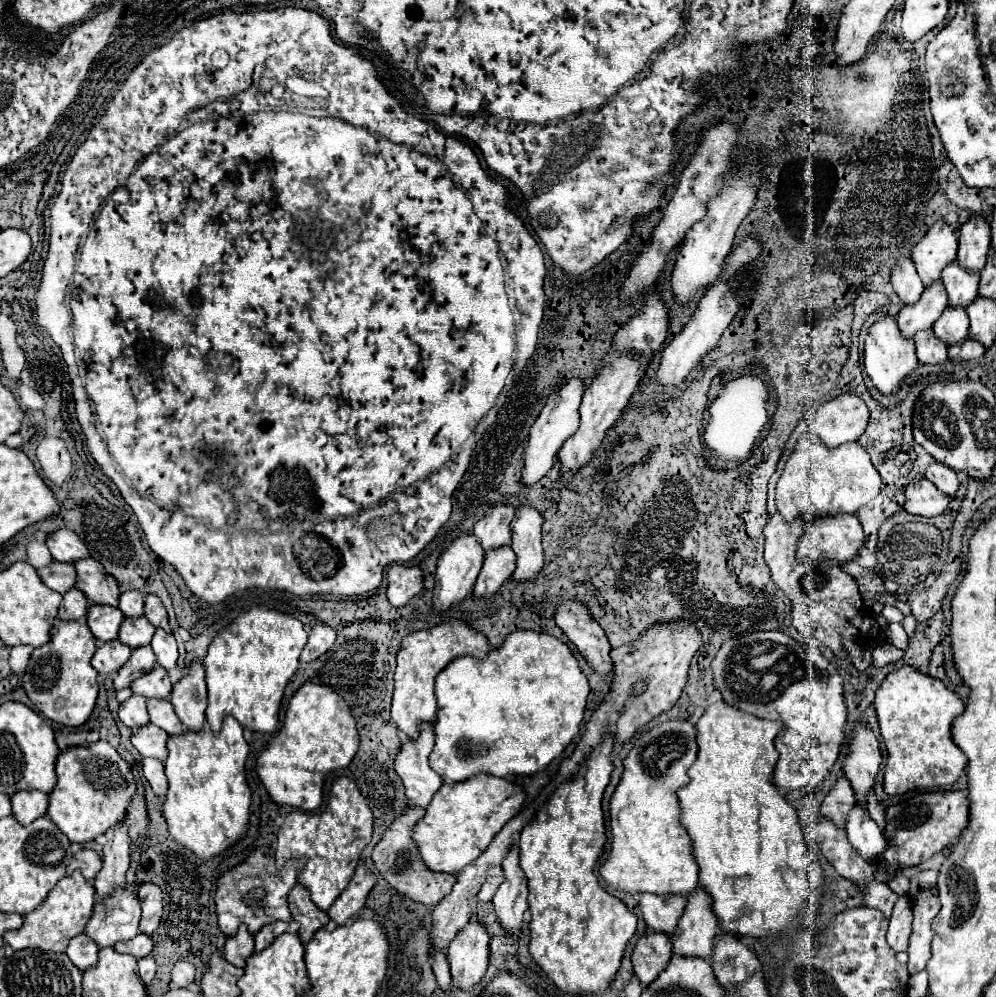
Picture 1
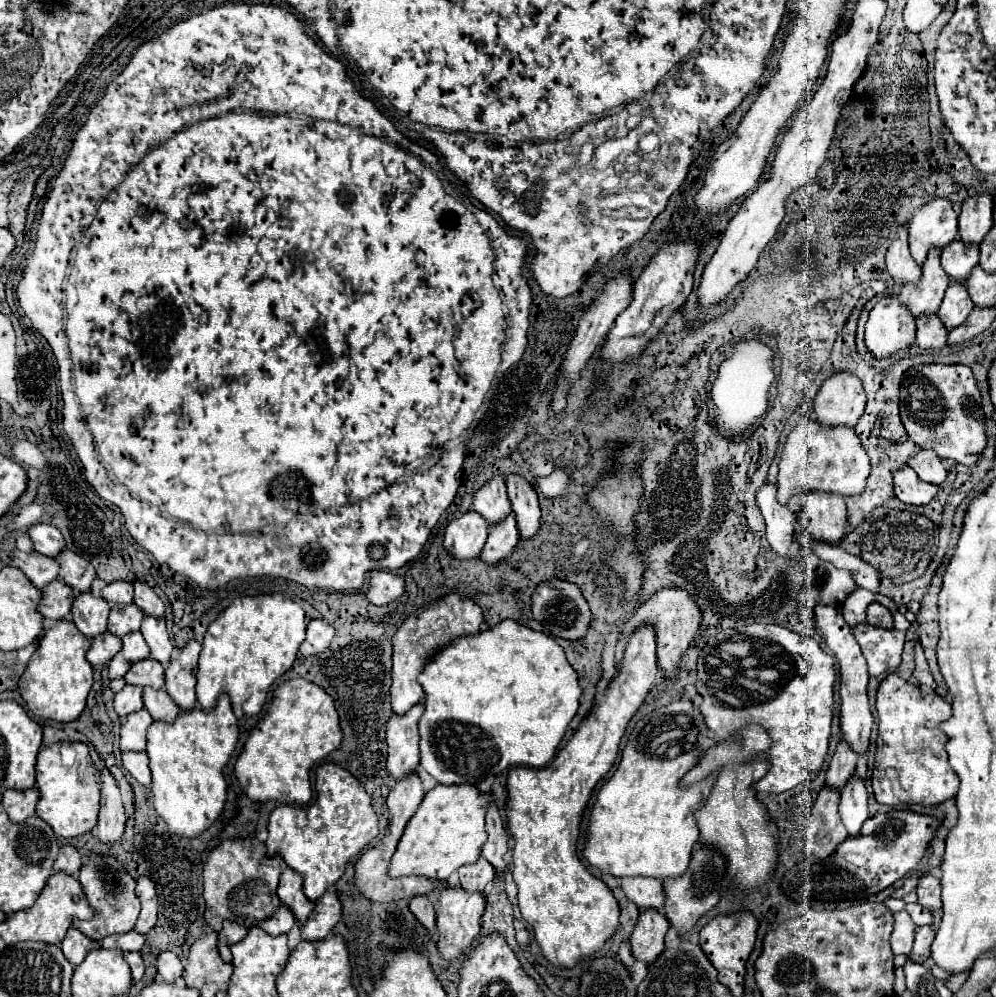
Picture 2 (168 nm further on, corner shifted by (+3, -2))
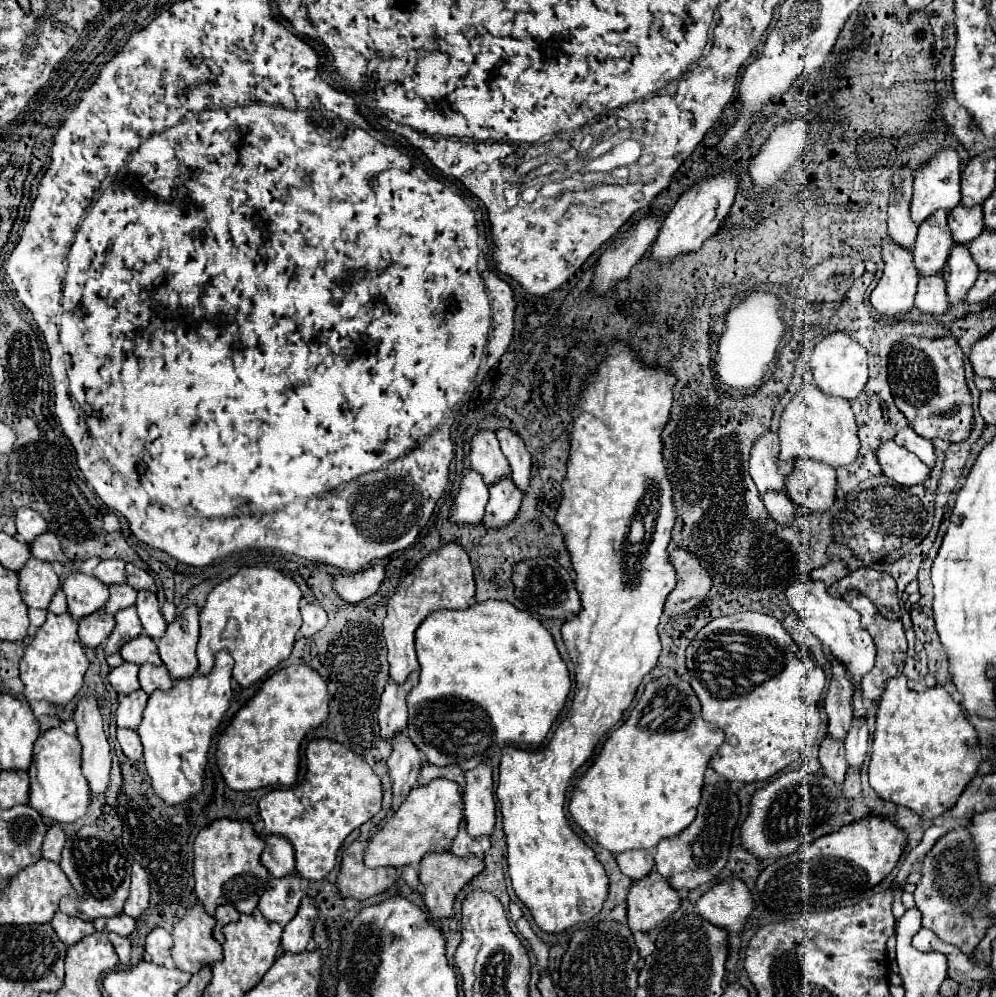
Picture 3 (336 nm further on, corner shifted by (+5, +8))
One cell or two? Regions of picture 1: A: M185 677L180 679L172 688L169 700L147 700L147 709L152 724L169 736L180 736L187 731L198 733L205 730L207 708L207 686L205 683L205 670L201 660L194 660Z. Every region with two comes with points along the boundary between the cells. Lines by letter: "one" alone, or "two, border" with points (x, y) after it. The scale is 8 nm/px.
A: two, border (169, 700), (173, 711), (185, 729)

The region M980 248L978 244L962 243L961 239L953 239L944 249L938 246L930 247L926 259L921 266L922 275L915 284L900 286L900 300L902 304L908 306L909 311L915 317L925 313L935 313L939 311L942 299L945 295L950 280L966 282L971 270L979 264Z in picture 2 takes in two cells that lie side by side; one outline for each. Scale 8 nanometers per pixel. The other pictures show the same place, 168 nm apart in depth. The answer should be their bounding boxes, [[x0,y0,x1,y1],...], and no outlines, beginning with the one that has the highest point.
[[940,239,980,282],[900,247,950,317]]

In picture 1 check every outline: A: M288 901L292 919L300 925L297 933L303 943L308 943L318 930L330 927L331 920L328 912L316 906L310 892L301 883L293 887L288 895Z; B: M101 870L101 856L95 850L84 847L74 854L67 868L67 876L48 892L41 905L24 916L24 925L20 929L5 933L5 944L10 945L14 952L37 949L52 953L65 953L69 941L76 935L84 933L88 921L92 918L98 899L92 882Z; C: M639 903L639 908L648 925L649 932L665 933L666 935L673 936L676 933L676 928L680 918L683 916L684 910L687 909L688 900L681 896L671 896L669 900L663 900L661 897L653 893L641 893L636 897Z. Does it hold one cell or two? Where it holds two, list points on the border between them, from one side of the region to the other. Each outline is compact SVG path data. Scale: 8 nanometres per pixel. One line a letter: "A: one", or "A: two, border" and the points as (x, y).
A: one
B: two, border (67, 876), (77, 869), (91, 883)
C: one

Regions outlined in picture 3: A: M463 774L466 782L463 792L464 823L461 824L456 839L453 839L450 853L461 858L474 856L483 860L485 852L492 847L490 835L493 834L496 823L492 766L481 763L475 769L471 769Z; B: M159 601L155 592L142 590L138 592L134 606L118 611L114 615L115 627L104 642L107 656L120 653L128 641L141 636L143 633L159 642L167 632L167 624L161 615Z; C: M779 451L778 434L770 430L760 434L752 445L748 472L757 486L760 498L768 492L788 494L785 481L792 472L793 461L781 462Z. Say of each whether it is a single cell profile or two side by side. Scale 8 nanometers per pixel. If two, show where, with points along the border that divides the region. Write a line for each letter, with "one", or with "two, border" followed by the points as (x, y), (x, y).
A: two, border (464, 822), (466, 832), (472, 837), (478, 838), (485, 835), (489, 838)
B: two, border (134, 605), (139, 619), (143, 632)
C: one

